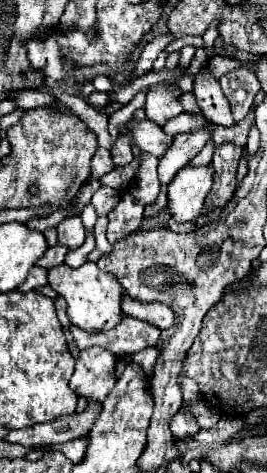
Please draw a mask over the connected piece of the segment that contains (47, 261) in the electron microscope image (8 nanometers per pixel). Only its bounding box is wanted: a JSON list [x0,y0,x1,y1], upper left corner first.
[39,245,67,269]

